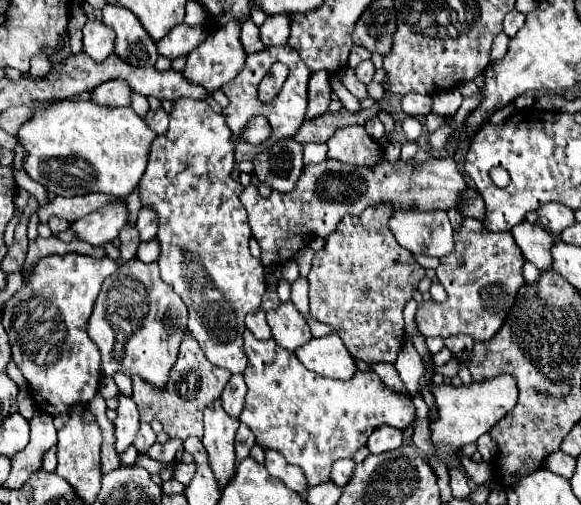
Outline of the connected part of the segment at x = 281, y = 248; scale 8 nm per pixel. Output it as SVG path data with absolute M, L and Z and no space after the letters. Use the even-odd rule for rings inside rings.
M419 151L413 159L403 161L395 159L389 161L385 155L379 159L379 165L375 169L359 169L355 165L343 165L341 161L321 161L315 165L305 165L303 173L291 193L279 193L271 191L269 197L261 197L255 185L247 185L241 191L241 201L249 213L249 225L253 231L253 237L257 239L261 247L261 263L265 267L277 265L279 263L279 253L281 253L281 263L293 259L299 251L309 247L309 241L315 237L327 237L331 235L339 221L345 215L359 215L367 207L377 207L377 205L391 205L393 211L403 211L403 209L419 209L419 211L429 211L429 209L449 209L457 207L459 193L467 187L461 171L457 169L457 163L453 157L433 157L427 151Z

